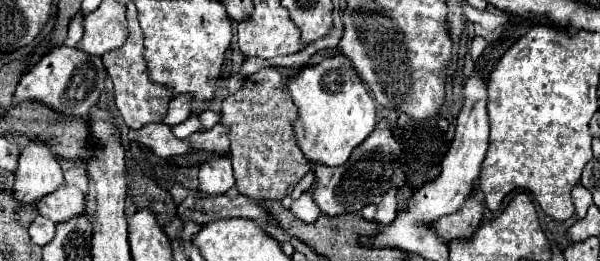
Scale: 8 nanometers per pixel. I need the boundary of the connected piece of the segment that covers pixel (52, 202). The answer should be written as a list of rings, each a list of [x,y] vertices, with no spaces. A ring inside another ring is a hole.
[[[61,185],[51,195],[39,199],[35,205],[39,215],[51,219],[53,223],[61,223],[75,215],[81,215],[81,211],[85,209],[83,203],[85,203],[85,195],[75,185]]]

